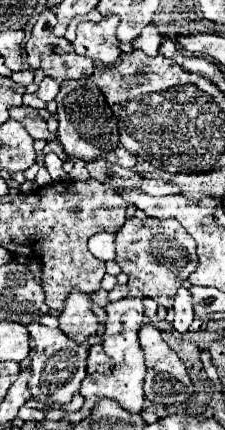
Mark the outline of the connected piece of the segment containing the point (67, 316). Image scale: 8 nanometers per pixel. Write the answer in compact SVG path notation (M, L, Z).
M72 292L68 296L66 306L58 320L60 320L60 330L78 344L82 344L88 336L96 334L98 330L98 320L92 312L90 296L82 296L78 292Z

